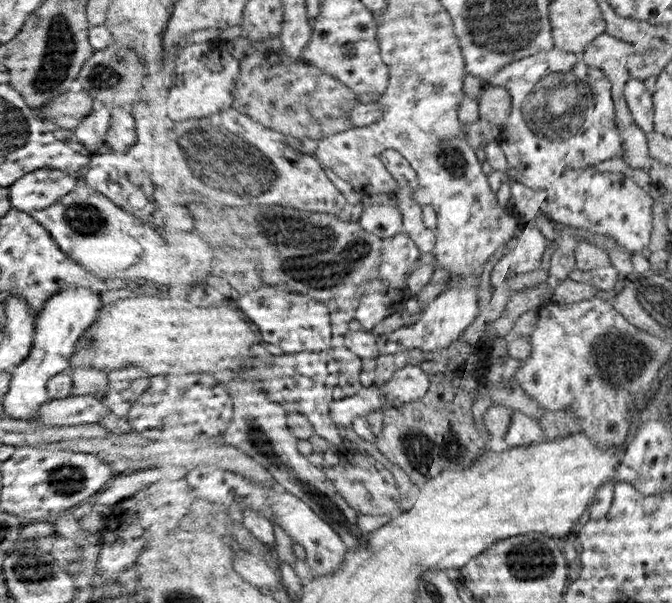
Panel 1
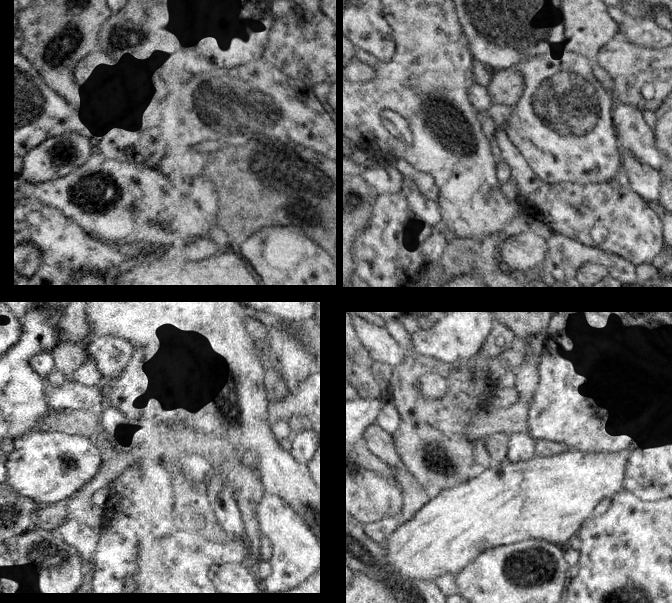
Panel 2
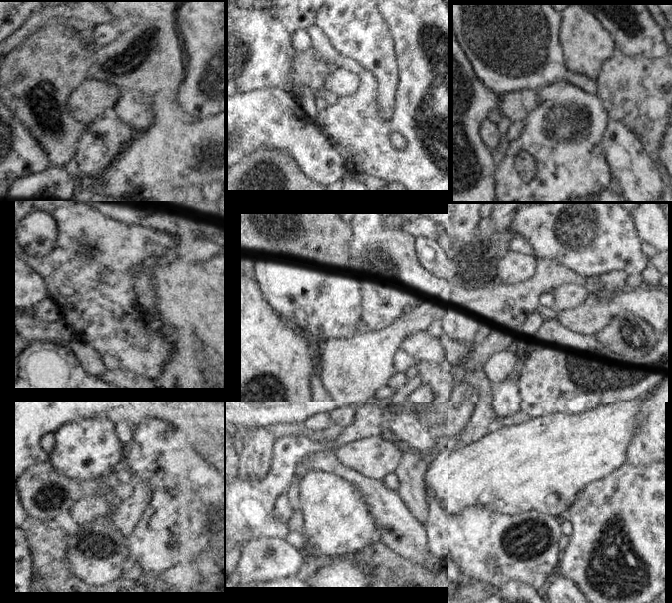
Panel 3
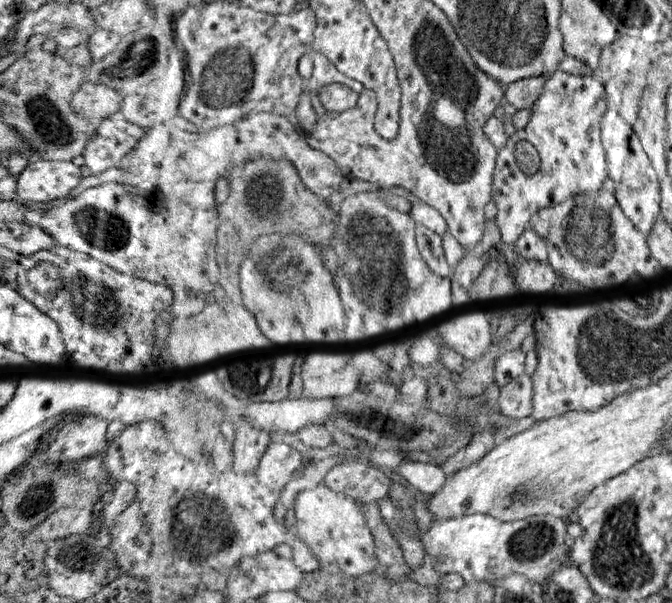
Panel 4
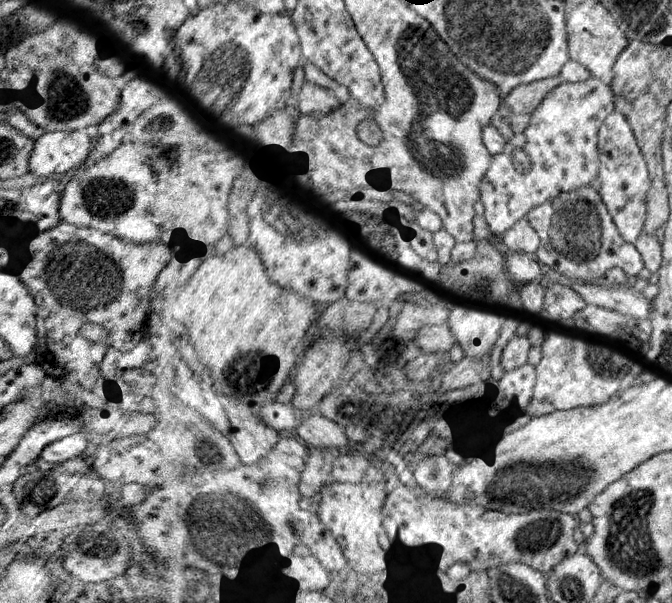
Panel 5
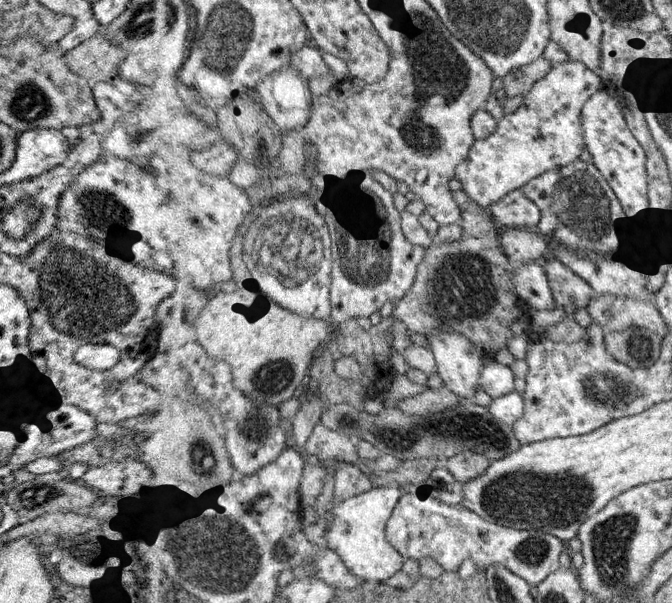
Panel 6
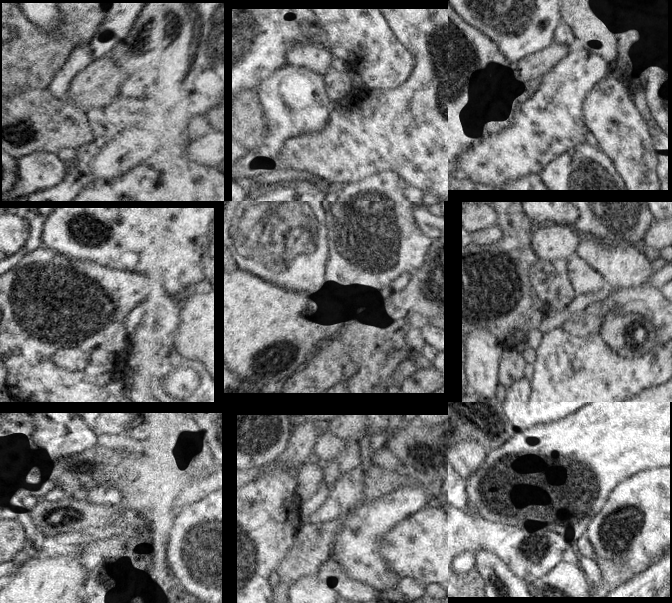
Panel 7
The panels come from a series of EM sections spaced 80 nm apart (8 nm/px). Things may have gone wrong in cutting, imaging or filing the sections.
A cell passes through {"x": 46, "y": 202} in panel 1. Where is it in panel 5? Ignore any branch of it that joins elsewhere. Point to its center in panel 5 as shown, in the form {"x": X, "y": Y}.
{"x": 54, "y": 153}

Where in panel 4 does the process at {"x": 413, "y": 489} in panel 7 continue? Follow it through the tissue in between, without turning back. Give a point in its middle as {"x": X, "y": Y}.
{"x": 332, "y": 524}

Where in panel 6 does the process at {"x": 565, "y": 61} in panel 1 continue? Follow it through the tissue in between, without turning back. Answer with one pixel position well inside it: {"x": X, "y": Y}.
{"x": 546, "y": 133}

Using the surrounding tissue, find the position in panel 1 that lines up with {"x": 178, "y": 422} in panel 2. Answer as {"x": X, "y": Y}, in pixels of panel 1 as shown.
{"x": 203, "y": 439}

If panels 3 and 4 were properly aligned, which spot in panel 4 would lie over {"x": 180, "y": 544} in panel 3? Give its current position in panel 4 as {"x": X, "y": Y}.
{"x": 152, "y": 551}

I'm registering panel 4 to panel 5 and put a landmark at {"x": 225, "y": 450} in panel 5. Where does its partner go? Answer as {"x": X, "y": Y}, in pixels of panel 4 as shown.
{"x": 222, "y": 445}

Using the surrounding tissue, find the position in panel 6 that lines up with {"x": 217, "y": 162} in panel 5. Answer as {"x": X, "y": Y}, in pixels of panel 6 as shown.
{"x": 214, "y": 198}

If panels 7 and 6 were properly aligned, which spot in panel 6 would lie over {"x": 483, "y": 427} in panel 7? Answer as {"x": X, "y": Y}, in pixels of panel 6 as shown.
{"x": 487, "y": 446}

